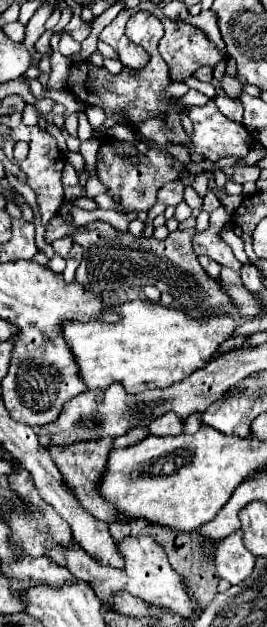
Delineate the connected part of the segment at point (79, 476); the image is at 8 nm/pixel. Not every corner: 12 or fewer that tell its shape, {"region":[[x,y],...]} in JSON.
{"region":[[111,438],[47,448],[81,506],[101,522],[123,514],[99,498]]}

